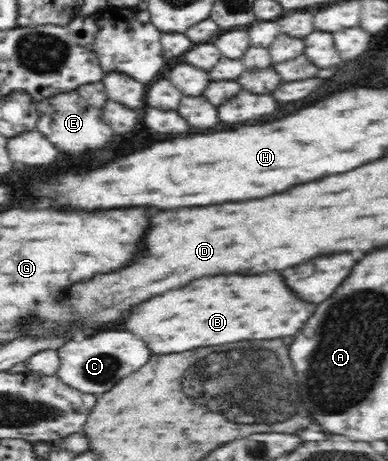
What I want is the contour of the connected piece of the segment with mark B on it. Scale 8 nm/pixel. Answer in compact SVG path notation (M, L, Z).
M279 273L241 277L201 277L189 285L163 293L137 305L123 321L123 329L139 335L153 355L181 353L197 347L215 347L243 339L279 339L295 335L311 313L303 301L295 301Z

